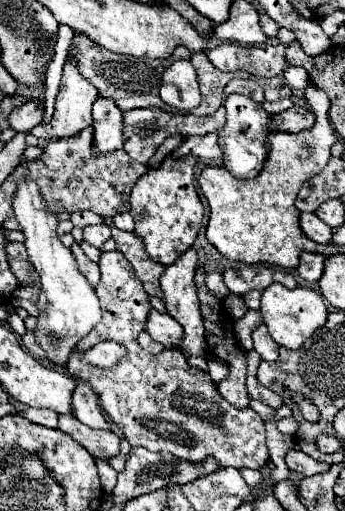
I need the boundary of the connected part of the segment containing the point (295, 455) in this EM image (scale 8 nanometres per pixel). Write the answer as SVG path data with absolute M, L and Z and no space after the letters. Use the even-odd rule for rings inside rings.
M289 449L285 455L285 461L291 471L297 471L301 475L317 475L317 473L325 473L325 469L329 469L327 463L319 463L313 457L309 457L297 449Z

